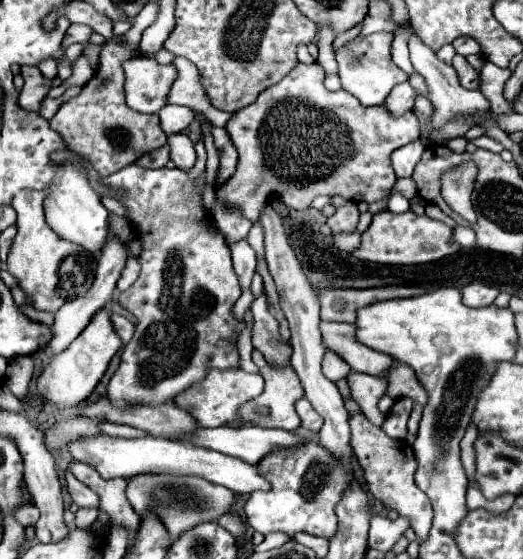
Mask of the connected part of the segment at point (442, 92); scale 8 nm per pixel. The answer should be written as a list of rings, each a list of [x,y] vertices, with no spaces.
[[[411,36],[409,38],[409,54],[411,54],[411,64],[413,68],[425,78],[425,84],[427,84],[427,98],[433,102],[433,108],[435,108],[435,116],[431,118],[431,126],[433,130],[443,126],[447,120],[451,120],[453,116],[457,114],[463,114],[463,116],[485,116],[489,112],[489,102],[487,98],[483,98],[483,94],[479,90],[467,90],[459,84],[459,78],[457,78],[457,72],[453,70],[453,66],[441,62],[435,52],[431,48],[427,48],[417,36]]]

